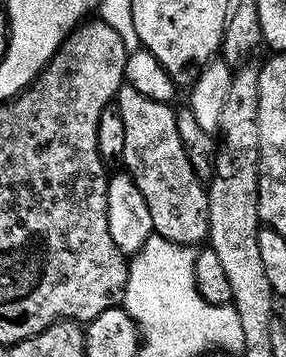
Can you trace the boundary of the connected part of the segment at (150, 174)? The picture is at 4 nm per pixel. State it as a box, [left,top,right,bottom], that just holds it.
[115,82,209,245]

